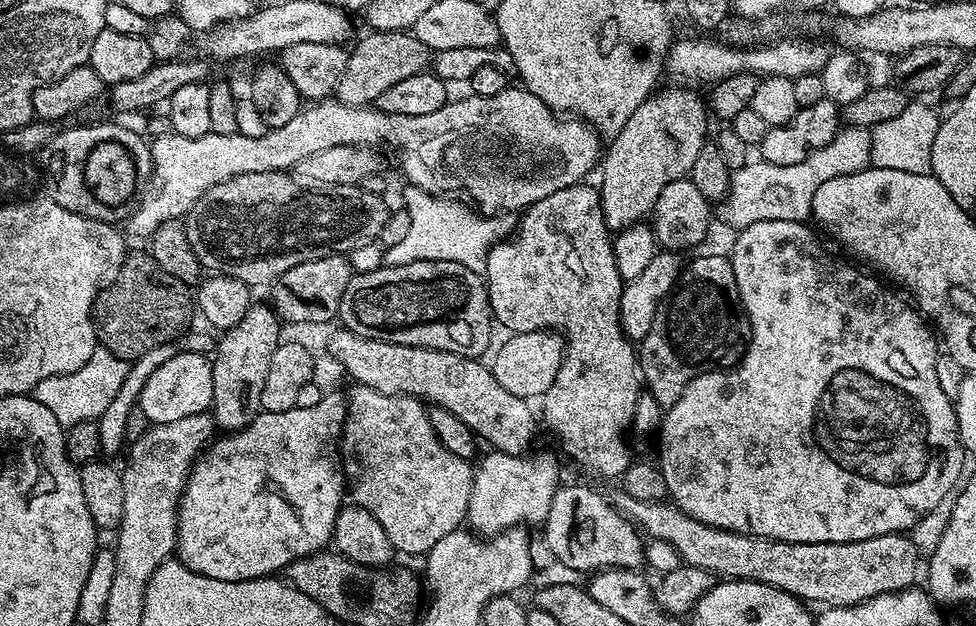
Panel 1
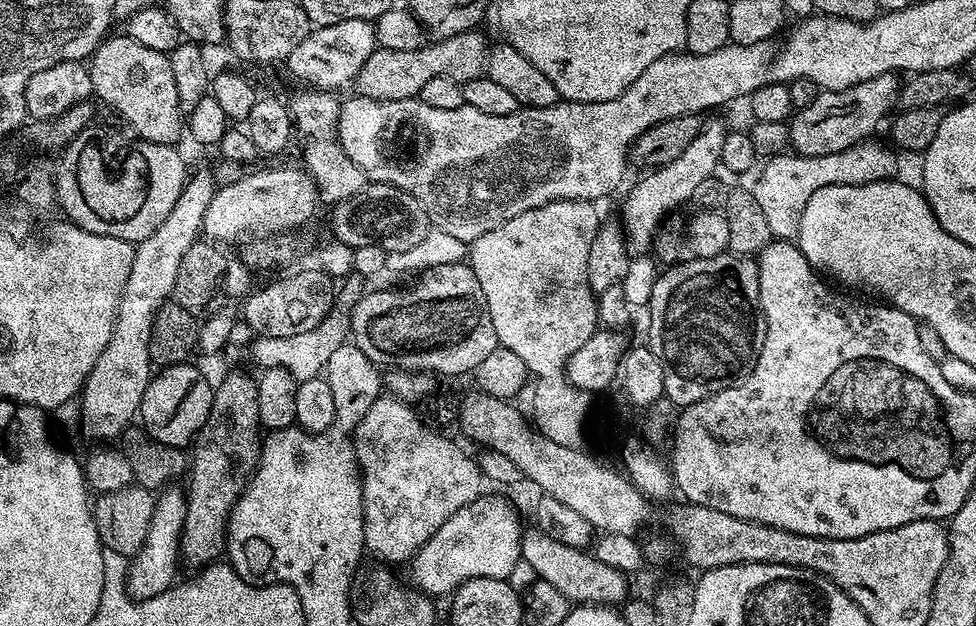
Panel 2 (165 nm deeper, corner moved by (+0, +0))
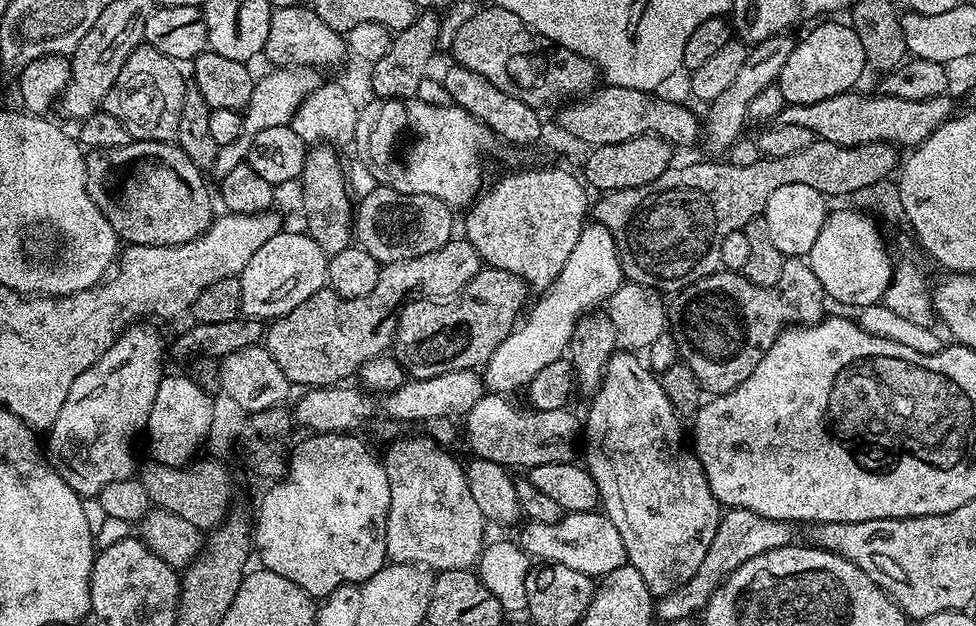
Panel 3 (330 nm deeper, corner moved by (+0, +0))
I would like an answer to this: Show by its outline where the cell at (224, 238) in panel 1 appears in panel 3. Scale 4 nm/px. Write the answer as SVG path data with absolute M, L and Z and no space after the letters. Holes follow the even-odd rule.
M383 186L373 189L365 194L361 204L359 201L355 205L354 240L381 266L430 254L430 250L438 250L438 246L446 246L446 242L454 239L453 209L438 198L430 198L430 194L402 194Z

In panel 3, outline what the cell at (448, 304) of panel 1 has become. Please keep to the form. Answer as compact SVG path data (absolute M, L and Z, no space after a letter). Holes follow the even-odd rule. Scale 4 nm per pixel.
M484 266L456 296L443 302L413 299L400 309L396 318L395 359L414 380L438 378L438 374L454 370L479 369L487 364L502 341L512 335L528 295L528 285L514 274Z

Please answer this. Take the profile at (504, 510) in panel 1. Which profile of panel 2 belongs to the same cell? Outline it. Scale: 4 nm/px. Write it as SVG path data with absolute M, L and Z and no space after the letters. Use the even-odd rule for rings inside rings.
M482 494L442 522L436 533L416 551L410 561L411 583L425 596L439 598L454 593L468 579L507 580L520 561L521 531L520 516L506 497Z

